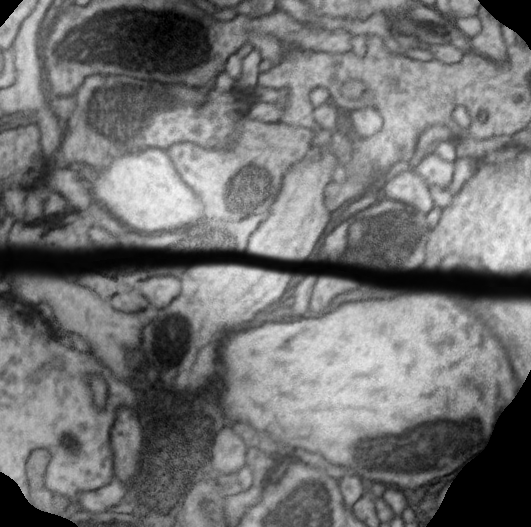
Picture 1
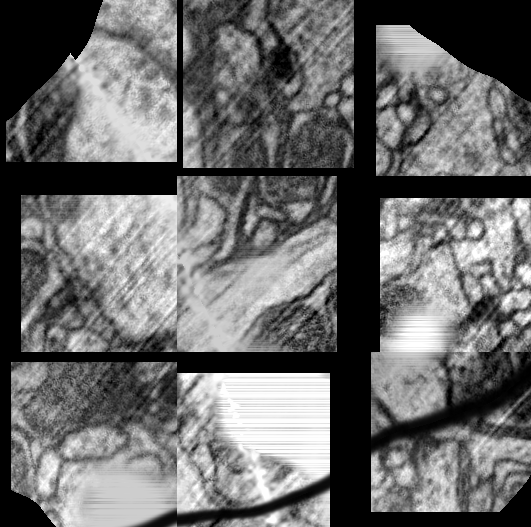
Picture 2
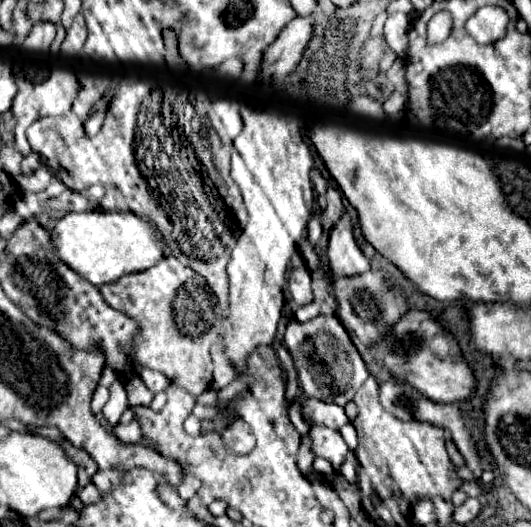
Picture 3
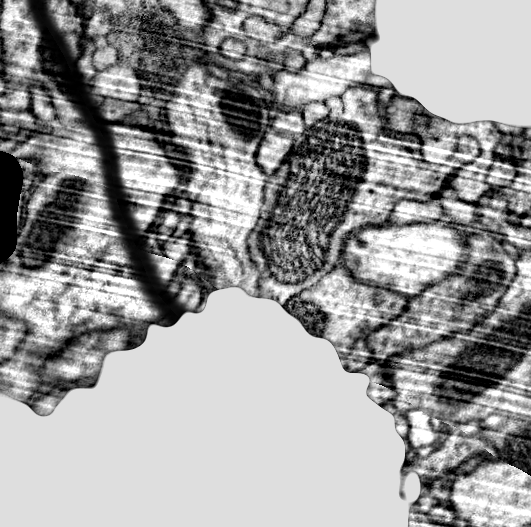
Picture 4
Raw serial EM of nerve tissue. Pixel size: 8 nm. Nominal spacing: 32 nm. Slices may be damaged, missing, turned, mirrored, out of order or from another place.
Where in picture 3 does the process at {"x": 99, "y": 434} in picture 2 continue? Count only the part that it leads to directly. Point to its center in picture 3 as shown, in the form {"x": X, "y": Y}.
{"x": 278, "y": 60}

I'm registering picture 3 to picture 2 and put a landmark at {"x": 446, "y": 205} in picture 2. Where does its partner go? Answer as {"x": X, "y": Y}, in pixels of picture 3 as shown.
{"x": 230, "y": 422}

